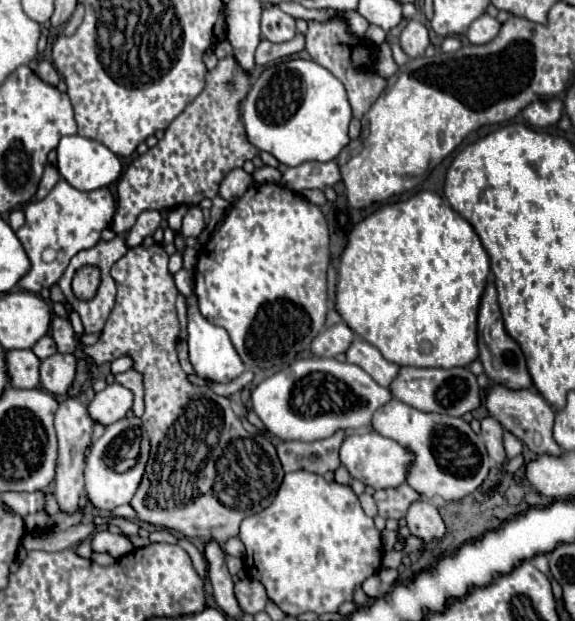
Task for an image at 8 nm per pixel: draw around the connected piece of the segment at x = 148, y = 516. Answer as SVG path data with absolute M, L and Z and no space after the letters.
M155 243L151 247L139 245L129 249L129 253L113 265L111 275L117 283L115 307L105 323L101 339L83 351L99 365L109 363L121 355L131 355L135 361L133 369L137 369L145 381L145 413L141 419L151 439L151 455L139 489L131 499L131 507L135 509L137 519L179 531L185 537L201 537L205 541L217 539L221 545L225 545L229 537L237 535L241 519L263 511L275 499L283 479L283 469L273 443L263 435L247 433L241 427L239 417L233 413L227 397L219 397L209 387L197 387L187 381L175 351L181 327L175 309L177 287L167 269L167 263L169 255L165 253L163 245Z

